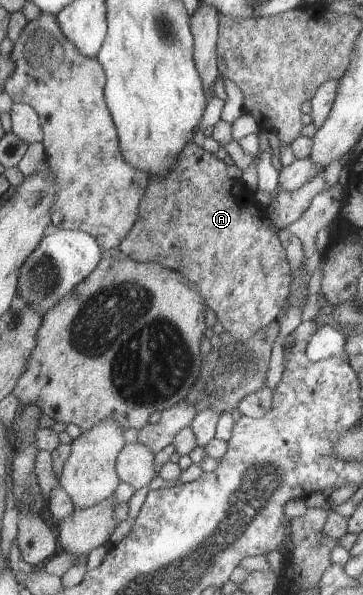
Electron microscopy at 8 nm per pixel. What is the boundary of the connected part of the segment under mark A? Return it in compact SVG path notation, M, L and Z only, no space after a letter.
M193 142L186 145L184 151L179 156L177 165L173 167L173 171L167 177L150 176L144 200L140 205L139 219L137 219L133 231L129 233L129 237L121 243L119 248L125 255L128 255L135 261L145 263L157 262L167 268L183 273L189 283L197 285L197 288L205 299L206 307L214 311L217 320L221 323L224 330L230 333L231 339L246 342L249 339L253 339L261 329L281 318L282 312L285 310L285 305L287 305L287 301L290 301L290 295L292 294L291 283L293 282L294 269L291 267L281 238L271 231L269 228L271 225L267 225L267 219L269 218L268 208L261 205L255 199L255 192L247 188L240 179L229 177L227 175L228 168L227 163L213 154L213 151L209 151L205 147L196 145Z

